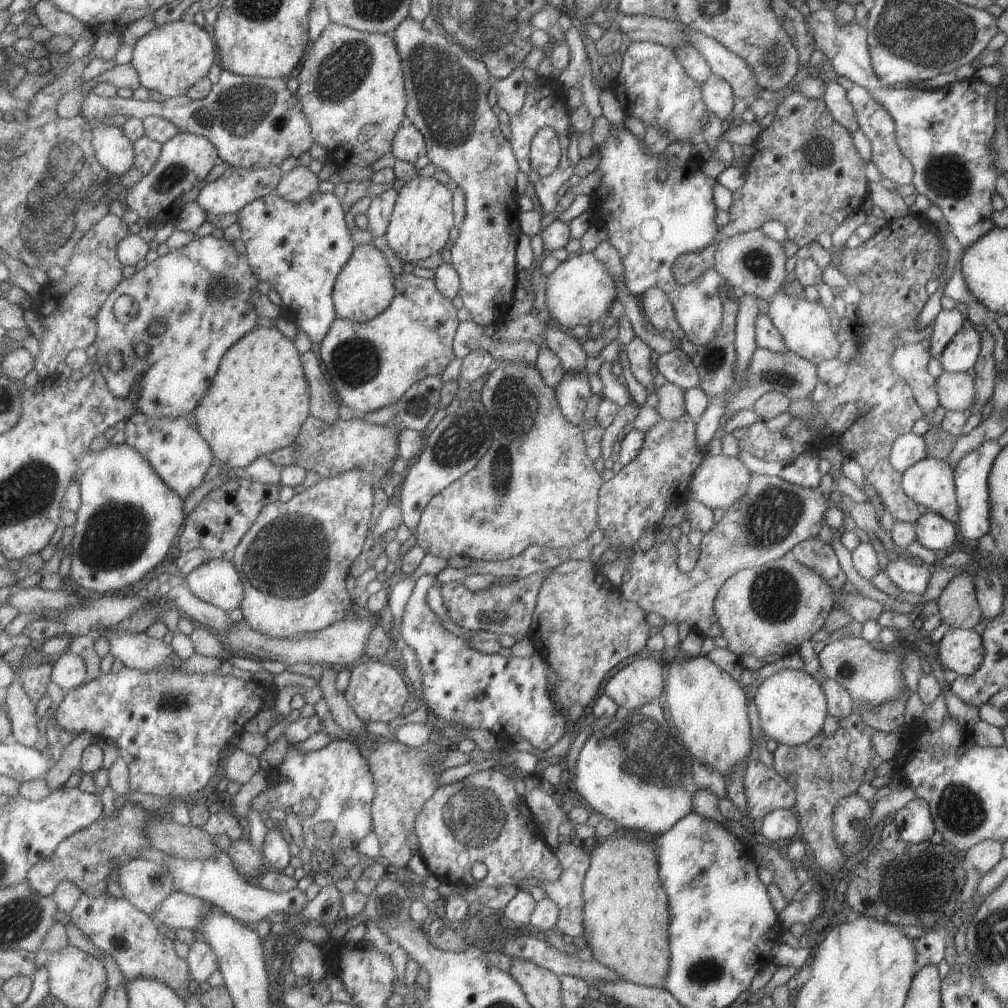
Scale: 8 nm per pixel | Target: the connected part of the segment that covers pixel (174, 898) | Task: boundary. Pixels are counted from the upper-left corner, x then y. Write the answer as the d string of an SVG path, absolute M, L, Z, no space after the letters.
M173 892L165 902L161 902L159 910L153 912L151 918L157 925L165 924L173 930L190 929L194 932L203 924L205 916L215 908L211 902L197 896Z

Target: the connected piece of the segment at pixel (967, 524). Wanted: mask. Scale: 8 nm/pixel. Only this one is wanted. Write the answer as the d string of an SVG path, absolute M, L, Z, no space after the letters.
M983 441L979 448L969 451L954 466L954 489L958 506L957 528L963 538L977 539L989 532L988 474L996 454L1002 448L997 441Z

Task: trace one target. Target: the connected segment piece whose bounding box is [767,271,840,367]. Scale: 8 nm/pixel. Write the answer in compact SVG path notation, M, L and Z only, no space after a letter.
M787 271L783 284L777 286L773 298L769 300L769 310L767 316L779 336L783 338L783 344L787 351L797 354L803 359L809 360L815 367L823 360L835 359L839 352L839 342L833 326L831 326L830 317L832 312L822 305L814 302L808 302L804 296L789 296L785 294L785 286L795 280L793 271Z

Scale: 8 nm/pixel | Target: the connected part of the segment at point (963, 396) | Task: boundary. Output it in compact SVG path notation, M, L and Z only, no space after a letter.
M941 371L934 378L934 391L938 404L946 411L968 412L974 399L974 379L965 372Z

